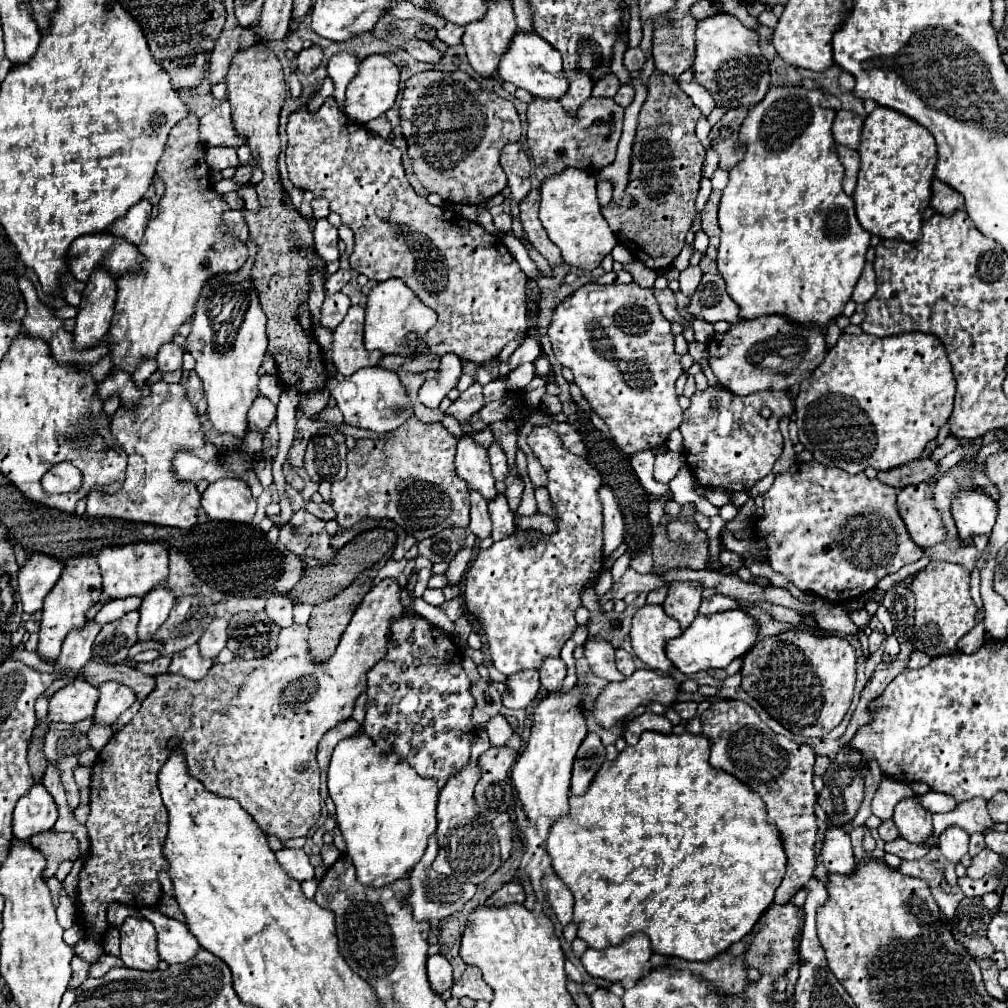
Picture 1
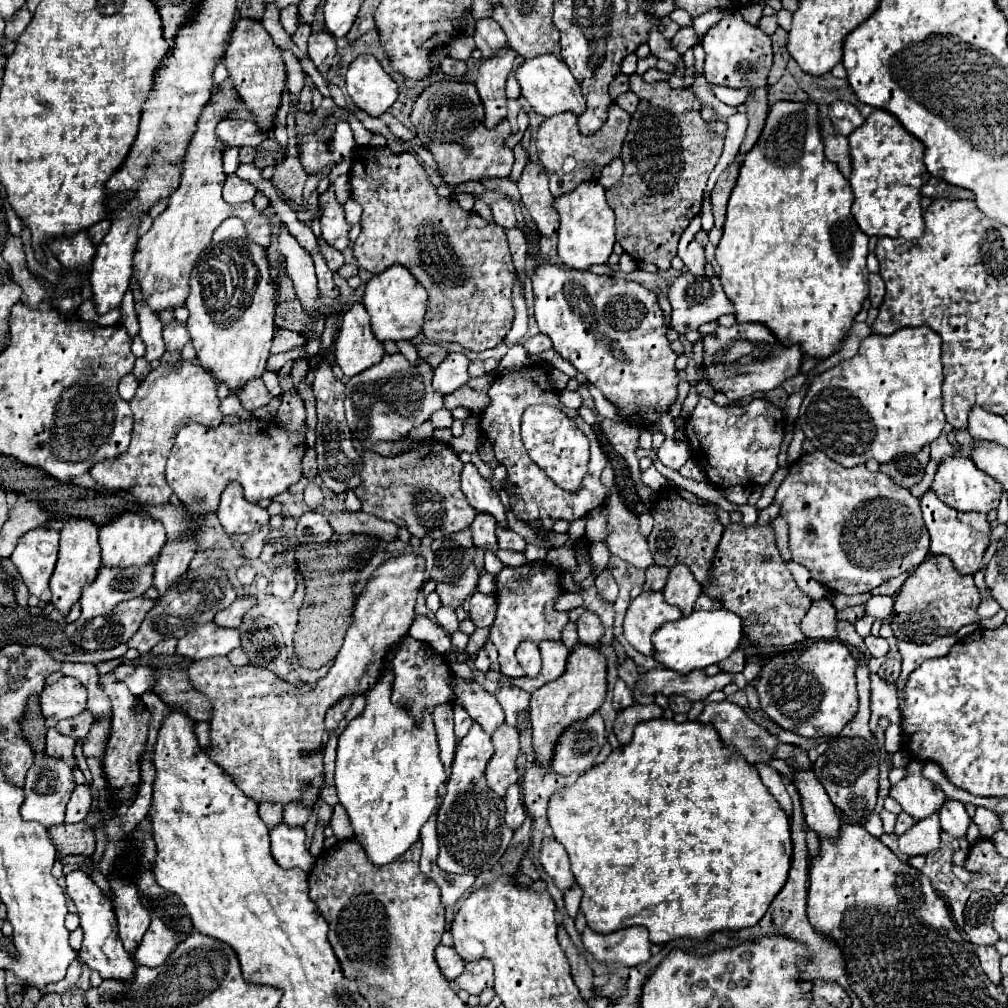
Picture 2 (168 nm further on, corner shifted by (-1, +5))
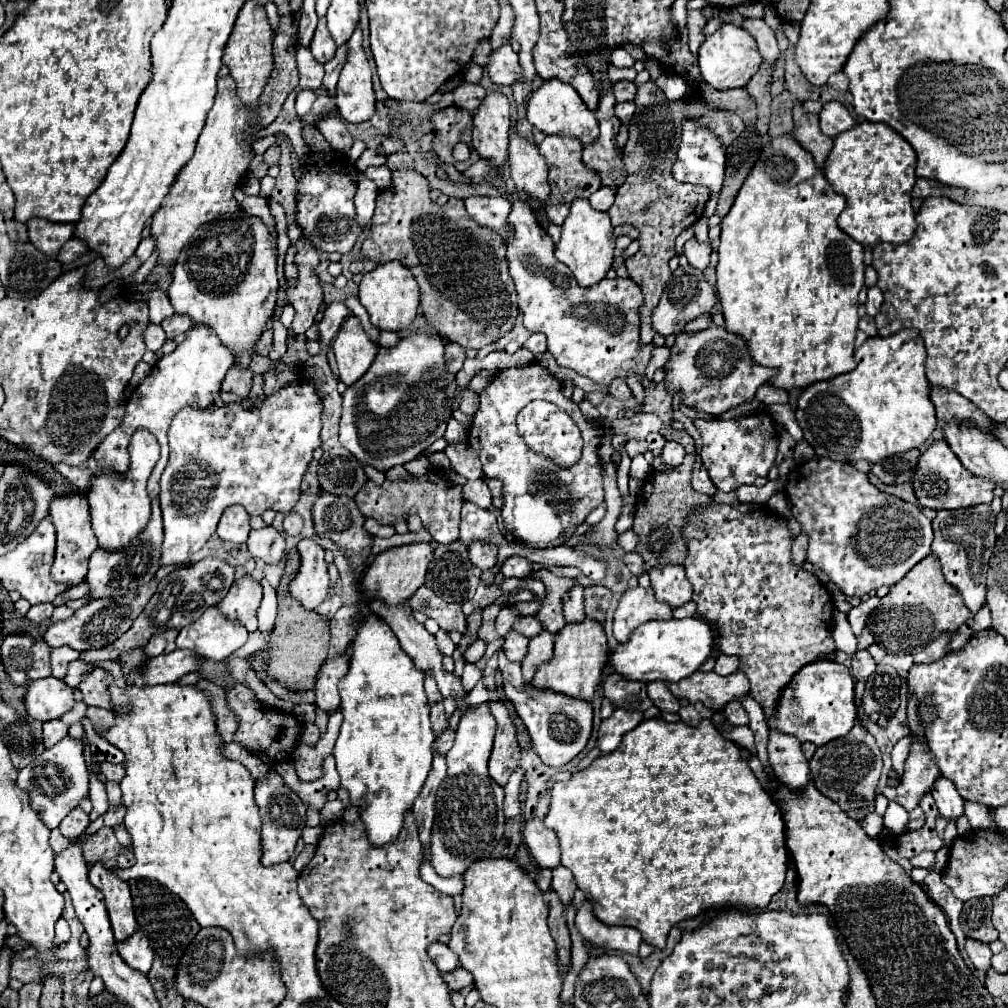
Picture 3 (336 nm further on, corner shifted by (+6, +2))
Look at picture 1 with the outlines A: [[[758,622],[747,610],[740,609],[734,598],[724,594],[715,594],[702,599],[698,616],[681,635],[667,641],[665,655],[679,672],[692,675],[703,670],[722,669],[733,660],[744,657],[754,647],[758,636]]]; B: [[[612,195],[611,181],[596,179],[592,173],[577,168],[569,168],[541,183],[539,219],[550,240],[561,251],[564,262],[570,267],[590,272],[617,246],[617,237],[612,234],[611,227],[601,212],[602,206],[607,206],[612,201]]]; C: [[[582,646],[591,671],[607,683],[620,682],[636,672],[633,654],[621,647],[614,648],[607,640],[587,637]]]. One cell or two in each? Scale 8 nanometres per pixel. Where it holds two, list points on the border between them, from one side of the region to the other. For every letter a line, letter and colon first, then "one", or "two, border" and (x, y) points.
A: two, border (740, 609), (719, 611), (698, 614)
B: two, border (597, 179), (595, 193), (601, 207)
C: two, border (616, 649), (614, 651), (615, 666), (626, 676)

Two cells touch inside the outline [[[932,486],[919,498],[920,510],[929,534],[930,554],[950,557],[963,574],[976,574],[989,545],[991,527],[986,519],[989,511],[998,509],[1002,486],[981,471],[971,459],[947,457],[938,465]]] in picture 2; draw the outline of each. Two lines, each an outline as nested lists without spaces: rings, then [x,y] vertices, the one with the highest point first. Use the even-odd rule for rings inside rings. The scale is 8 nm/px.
[[[947,457],[938,465],[932,488],[938,498],[956,511],[987,514],[998,509],[1002,486],[996,479],[981,471],[971,459],[965,457]]]
[[[932,487],[919,498],[919,501],[925,528],[929,534],[930,554],[947,555],[960,573],[976,574],[983,565],[982,558],[989,545],[991,527],[986,514],[956,511],[940,501]]]

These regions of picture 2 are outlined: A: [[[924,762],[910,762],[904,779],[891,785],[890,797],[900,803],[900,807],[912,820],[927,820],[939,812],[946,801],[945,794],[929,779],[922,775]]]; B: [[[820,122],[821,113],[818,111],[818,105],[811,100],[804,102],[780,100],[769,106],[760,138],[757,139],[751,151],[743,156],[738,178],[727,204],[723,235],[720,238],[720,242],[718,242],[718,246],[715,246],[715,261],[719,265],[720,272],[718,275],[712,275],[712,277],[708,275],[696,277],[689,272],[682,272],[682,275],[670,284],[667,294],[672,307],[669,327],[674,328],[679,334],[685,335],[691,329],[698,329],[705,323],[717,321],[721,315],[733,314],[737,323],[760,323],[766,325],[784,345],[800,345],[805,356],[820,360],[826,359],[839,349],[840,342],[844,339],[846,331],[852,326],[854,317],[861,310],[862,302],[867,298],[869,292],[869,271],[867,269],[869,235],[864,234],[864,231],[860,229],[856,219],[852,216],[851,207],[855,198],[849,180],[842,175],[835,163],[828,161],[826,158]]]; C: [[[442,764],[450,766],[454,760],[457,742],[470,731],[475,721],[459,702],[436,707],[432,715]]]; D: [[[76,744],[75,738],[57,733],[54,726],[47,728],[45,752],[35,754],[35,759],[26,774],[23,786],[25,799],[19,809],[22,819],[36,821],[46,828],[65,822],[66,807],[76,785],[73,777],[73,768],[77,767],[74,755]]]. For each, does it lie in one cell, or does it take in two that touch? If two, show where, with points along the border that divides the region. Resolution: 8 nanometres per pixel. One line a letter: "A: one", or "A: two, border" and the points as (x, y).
A: one
B: two, border (718, 275), (723, 292), (734, 307), (733, 313)
C: two, border (453, 704), (453, 731), (454, 736), (458, 740)
D: two, border (45, 751), (45, 754), (51, 759), (62, 760), (72, 768)

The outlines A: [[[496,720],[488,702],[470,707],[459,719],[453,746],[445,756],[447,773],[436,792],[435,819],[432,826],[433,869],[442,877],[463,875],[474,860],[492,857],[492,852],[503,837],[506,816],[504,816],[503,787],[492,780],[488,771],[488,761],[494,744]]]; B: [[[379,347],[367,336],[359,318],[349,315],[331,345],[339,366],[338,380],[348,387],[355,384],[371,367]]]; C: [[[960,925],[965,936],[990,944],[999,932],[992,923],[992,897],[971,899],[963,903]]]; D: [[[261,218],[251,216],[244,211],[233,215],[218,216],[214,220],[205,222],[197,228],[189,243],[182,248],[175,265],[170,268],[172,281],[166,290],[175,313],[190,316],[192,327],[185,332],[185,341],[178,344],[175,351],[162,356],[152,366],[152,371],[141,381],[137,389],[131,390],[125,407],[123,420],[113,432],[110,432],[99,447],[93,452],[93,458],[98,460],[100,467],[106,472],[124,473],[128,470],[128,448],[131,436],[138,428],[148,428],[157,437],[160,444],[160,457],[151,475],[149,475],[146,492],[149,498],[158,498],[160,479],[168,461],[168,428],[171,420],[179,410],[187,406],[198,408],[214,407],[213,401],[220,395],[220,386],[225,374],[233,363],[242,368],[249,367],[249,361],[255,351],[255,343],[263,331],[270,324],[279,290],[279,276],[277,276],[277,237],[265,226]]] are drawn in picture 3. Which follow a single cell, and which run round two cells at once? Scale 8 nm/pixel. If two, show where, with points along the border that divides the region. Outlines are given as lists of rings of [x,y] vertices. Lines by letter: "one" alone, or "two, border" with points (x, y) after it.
A: one
B: one
C: one
D: two, border (193, 326), (197, 323), (205, 323), (232, 352), (235, 362)

